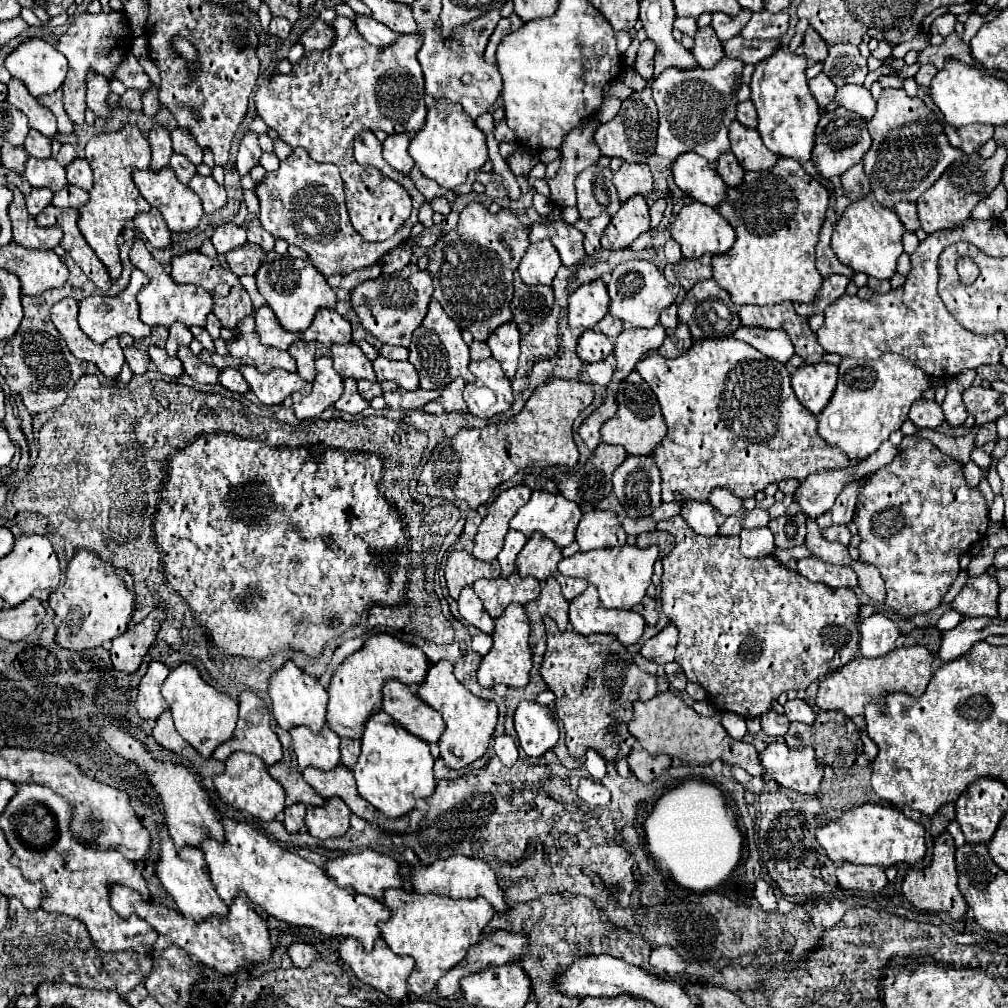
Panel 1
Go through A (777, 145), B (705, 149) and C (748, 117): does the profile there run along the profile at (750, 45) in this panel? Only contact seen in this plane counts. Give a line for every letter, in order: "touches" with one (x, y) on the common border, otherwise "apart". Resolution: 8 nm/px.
A: touches (767, 57)
B: touches (732, 58)
C: apart

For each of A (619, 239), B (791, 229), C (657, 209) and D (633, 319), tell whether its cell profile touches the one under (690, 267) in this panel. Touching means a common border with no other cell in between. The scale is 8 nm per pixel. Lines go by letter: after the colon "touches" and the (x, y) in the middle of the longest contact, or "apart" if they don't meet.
A: apart
B: touches (711, 266)
C: apart
D: touches (668, 279)

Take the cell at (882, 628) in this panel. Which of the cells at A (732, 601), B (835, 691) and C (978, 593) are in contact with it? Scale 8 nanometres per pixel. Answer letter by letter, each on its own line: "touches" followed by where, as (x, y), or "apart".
A: touches (859, 639)
B: touches (877, 656)
C: apart

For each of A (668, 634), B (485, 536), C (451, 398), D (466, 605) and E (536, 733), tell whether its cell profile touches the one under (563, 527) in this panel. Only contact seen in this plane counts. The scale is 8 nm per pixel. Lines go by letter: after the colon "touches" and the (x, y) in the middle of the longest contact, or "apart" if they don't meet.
A: apart
B: touches (519, 508)
C: apart
D: apart
E: apart

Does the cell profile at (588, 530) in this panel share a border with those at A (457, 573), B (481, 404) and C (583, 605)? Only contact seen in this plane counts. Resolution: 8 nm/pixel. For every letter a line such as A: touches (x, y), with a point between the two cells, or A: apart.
A: apart
B: apart
C: apart

